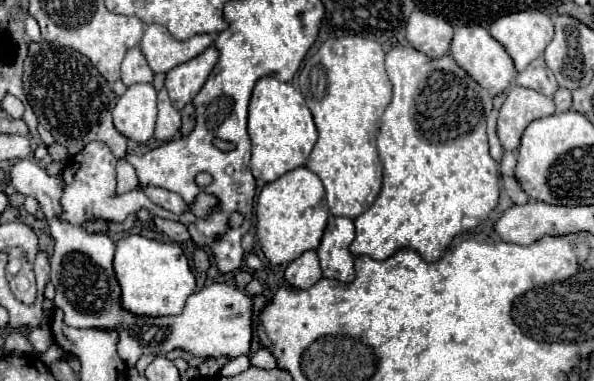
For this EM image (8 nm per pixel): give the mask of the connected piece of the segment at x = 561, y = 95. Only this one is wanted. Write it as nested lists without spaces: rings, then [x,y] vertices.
[[[559,88],[555,92],[555,106],[557,106],[557,112],[567,112],[571,110],[571,92],[567,88]]]

